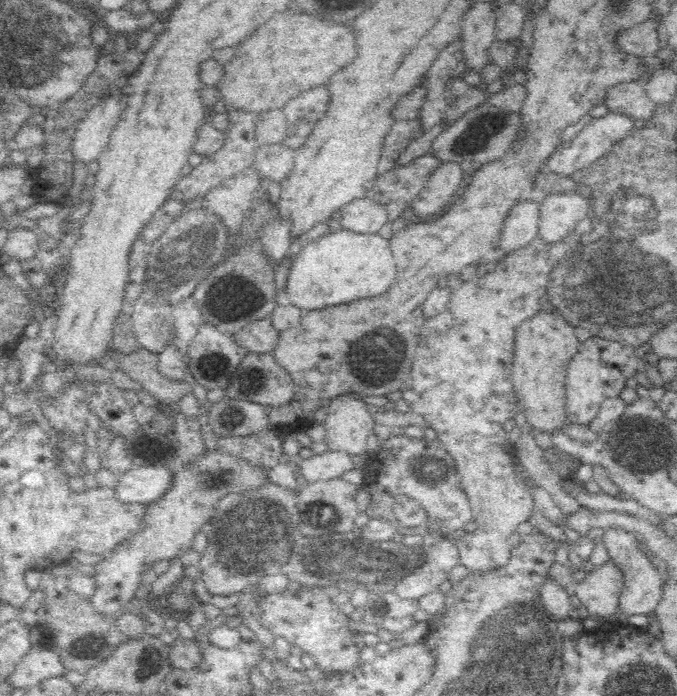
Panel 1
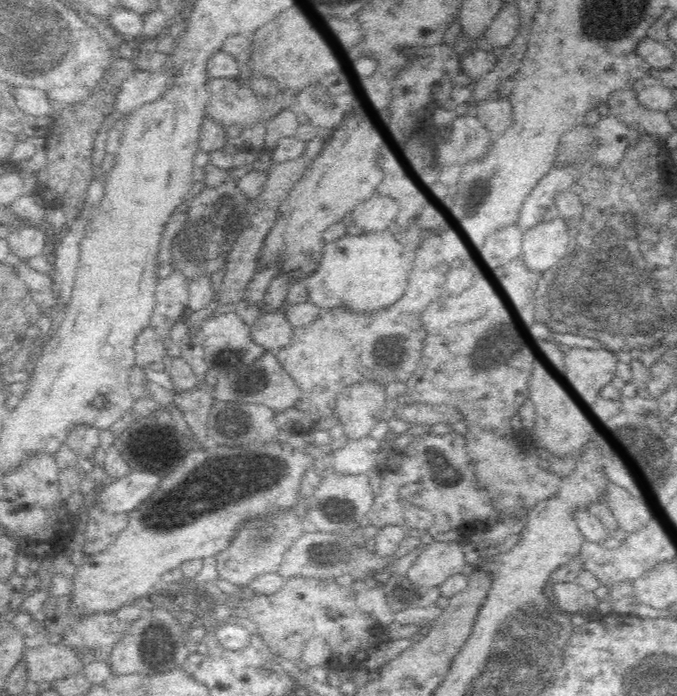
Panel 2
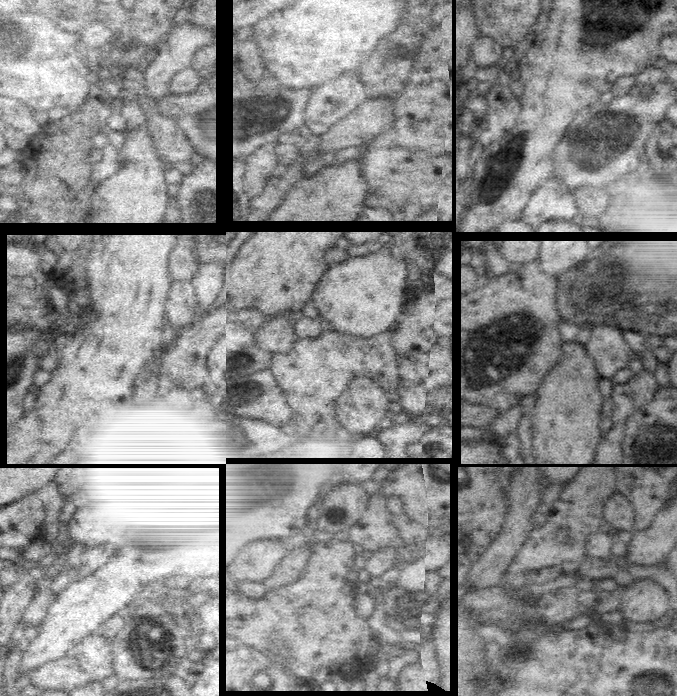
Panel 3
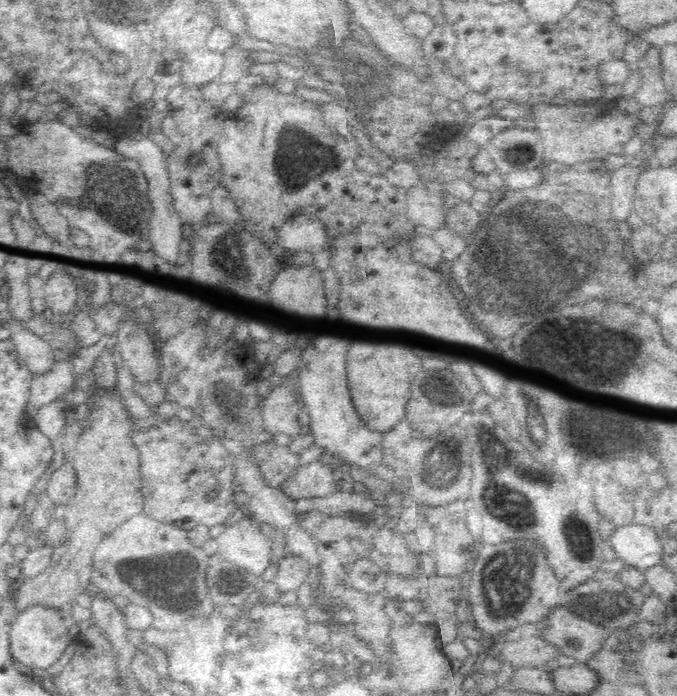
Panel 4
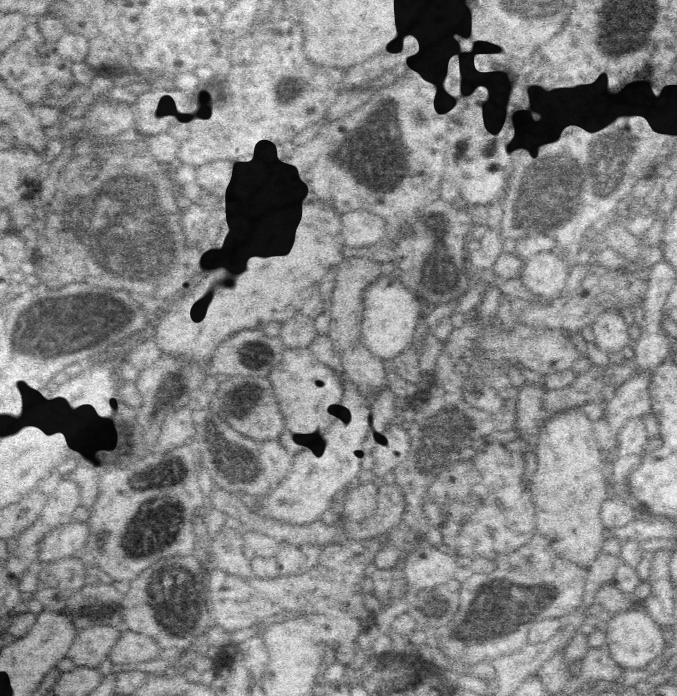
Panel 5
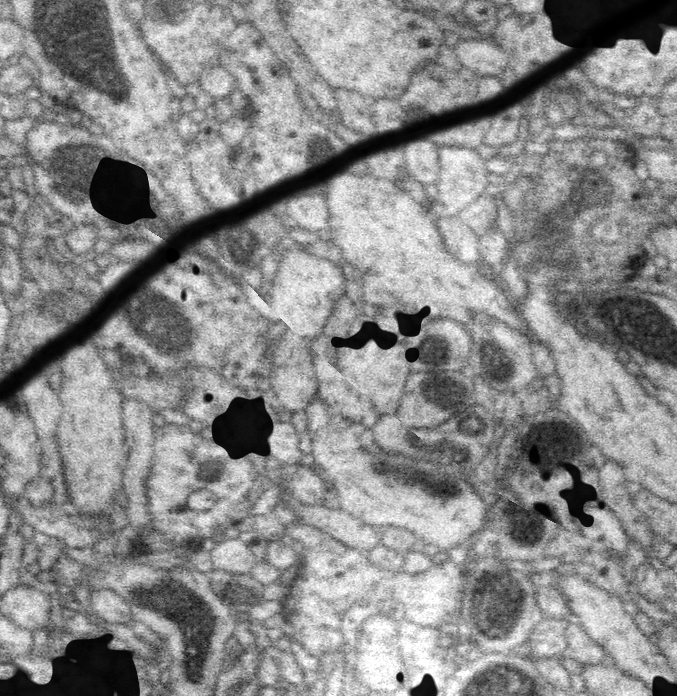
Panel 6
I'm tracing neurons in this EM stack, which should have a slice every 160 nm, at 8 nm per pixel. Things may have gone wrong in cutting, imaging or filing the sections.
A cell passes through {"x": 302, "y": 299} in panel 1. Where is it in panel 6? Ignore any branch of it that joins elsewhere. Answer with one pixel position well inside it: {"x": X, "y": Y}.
{"x": 304, "y": 288}

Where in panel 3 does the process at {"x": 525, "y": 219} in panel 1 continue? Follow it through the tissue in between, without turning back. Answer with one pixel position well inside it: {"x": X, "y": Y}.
{"x": 519, "y": 246}

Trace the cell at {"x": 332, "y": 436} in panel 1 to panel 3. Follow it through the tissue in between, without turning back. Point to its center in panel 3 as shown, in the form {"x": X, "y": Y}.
{"x": 363, "y": 406}

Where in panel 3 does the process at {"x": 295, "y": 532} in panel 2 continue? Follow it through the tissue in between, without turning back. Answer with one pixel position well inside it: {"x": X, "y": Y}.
{"x": 257, "y": 562}

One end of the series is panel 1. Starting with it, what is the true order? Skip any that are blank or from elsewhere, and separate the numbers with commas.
1, 2, 3, 6, 5, 4

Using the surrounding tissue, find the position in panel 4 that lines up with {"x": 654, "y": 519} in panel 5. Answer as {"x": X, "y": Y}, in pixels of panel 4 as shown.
{"x": 24, "y": 494}

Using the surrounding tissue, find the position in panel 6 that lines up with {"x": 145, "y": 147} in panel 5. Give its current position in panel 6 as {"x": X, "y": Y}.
{"x": 529, "y": 133}

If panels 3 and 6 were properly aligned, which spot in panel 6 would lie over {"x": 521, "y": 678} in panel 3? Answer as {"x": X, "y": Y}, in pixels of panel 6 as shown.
{"x": 146, "y": 672}

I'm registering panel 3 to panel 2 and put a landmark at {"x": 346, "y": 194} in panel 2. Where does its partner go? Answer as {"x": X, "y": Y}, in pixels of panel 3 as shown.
{"x": 341, "y": 201}

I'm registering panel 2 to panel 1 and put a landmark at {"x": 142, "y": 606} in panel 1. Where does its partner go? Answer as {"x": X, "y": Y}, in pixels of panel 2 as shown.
{"x": 145, "y": 604}

